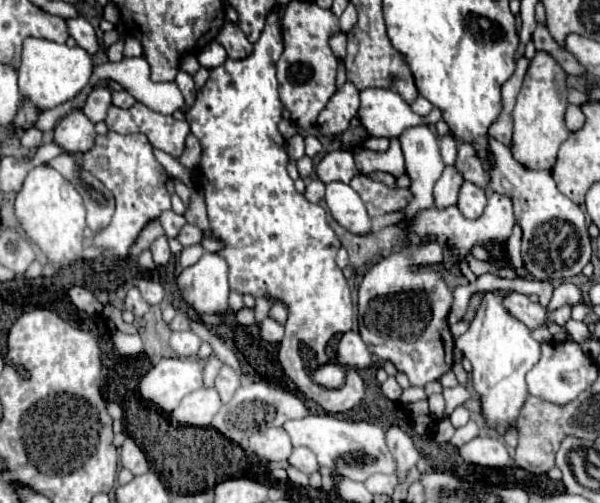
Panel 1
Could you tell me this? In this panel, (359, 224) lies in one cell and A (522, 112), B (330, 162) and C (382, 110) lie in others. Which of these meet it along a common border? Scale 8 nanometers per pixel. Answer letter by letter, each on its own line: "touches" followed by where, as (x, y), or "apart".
A: apart
B: touches (337, 181)
C: apart

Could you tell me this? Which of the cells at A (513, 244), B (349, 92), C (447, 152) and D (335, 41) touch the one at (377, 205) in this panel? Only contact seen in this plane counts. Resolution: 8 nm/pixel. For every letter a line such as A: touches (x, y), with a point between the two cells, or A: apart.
A: apart
B: apart
C: apart
D: apart

